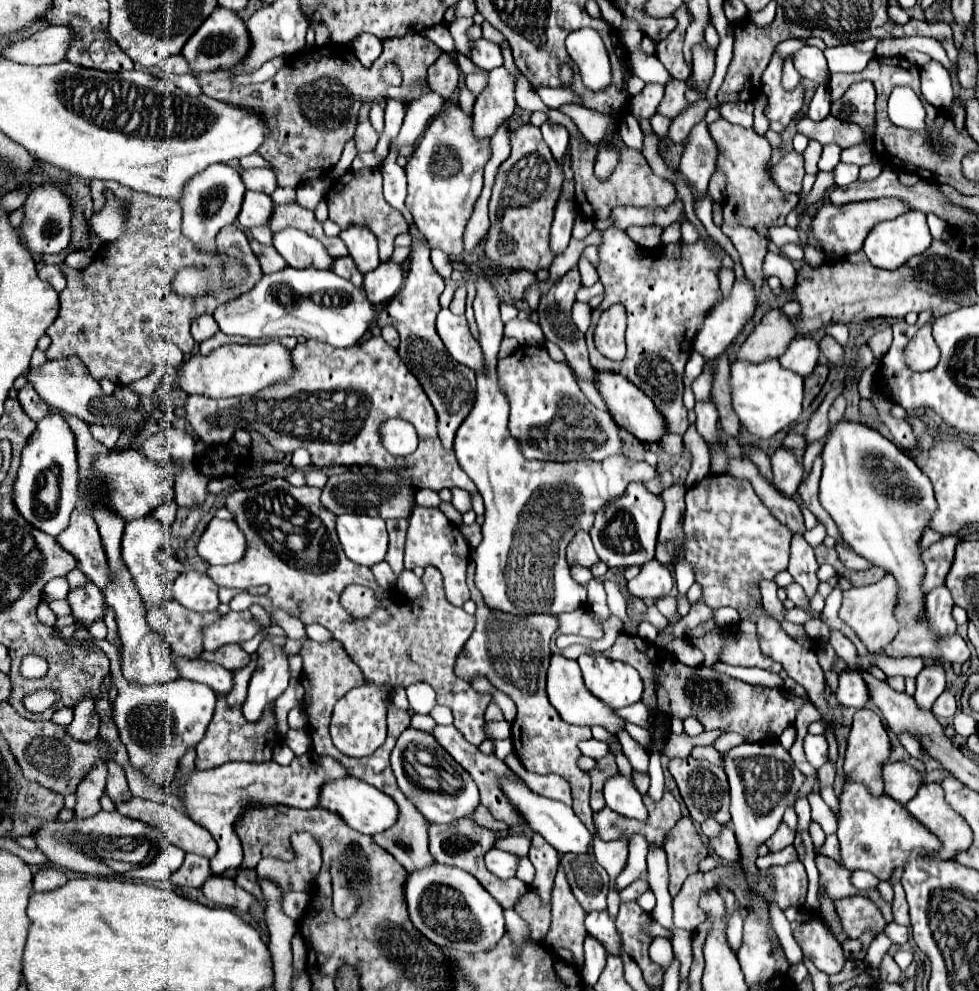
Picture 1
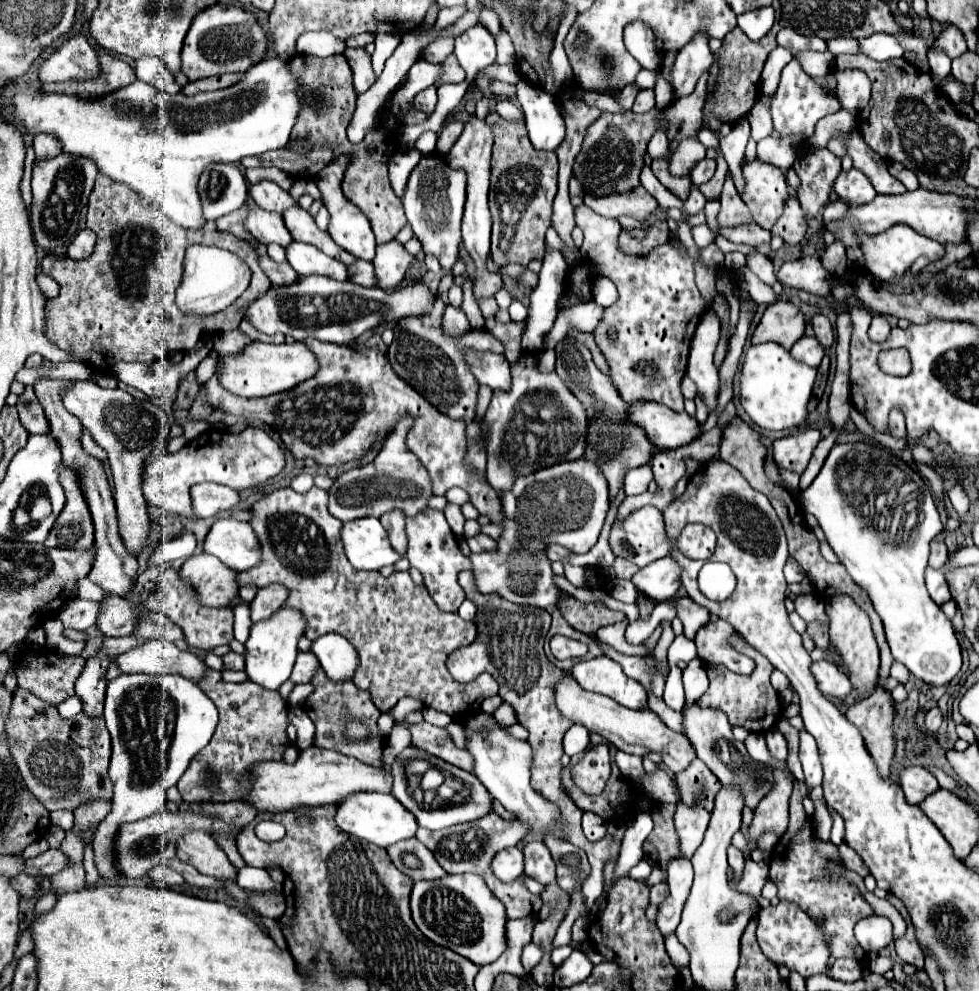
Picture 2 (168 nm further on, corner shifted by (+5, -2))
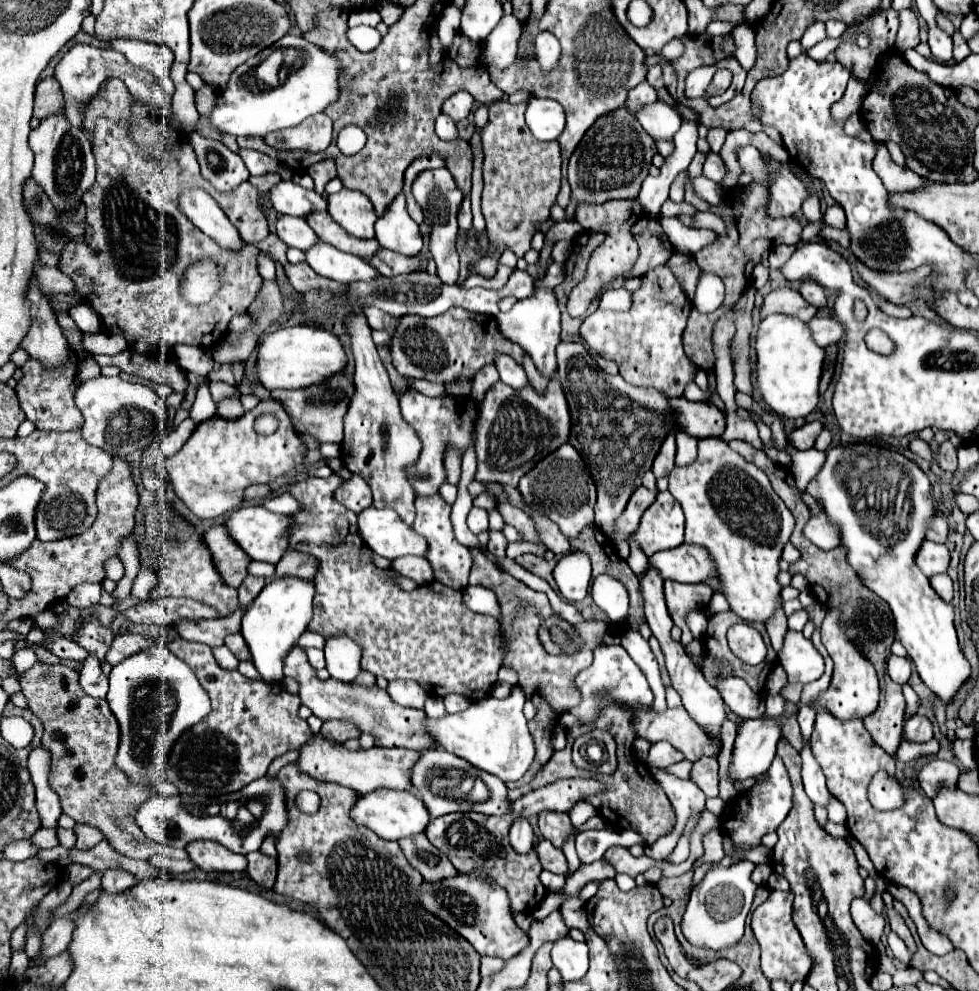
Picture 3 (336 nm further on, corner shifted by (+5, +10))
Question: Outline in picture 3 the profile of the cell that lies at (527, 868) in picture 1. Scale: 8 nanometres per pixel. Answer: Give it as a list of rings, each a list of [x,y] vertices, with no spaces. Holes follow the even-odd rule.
[[[541,871],[541,883],[549,889],[549,891],[561,891],[565,885],[565,877],[563,875],[555,875],[549,871]]]

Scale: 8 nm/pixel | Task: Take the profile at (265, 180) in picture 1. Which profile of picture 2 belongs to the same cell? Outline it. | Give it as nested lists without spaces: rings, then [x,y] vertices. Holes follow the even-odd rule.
[[[259,181],[255,185],[249,185],[249,195],[259,207],[275,213],[283,213],[283,209],[295,205],[289,193],[271,181]]]

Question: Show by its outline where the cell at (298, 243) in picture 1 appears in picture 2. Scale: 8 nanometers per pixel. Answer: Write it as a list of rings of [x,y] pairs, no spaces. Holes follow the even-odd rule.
[[[293,241],[291,245],[285,247],[287,253],[287,261],[289,265],[301,275],[309,275],[309,273],[317,273],[317,275],[325,275],[337,281],[347,281],[347,267],[343,263],[339,263],[333,257],[327,257],[323,251],[319,251],[313,245],[307,243],[297,243]]]

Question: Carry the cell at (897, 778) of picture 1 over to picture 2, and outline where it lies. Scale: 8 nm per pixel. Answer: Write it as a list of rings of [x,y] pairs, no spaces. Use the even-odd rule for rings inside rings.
[[[905,767],[899,773],[899,787],[905,793],[907,803],[917,805],[935,789],[939,789],[937,779],[923,767]]]

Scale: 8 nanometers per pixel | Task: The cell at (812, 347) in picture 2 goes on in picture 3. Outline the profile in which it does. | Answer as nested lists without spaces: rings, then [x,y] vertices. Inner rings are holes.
[[[817,315],[815,319],[809,321],[809,327],[819,347],[839,343],[843,337],[843,325],[835,317],[829,317],[829,315]]]

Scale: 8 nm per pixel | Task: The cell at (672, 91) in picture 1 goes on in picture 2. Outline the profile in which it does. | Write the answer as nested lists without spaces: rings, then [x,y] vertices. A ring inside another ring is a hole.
[[[699,33],[691,43],[687,43],[673,65],[671,71],[671,87],[673,87],[673,99],[681,99],[693,93],[697,79],[703,71],[709,71],[713,56],[708,46],[709,37]]]

